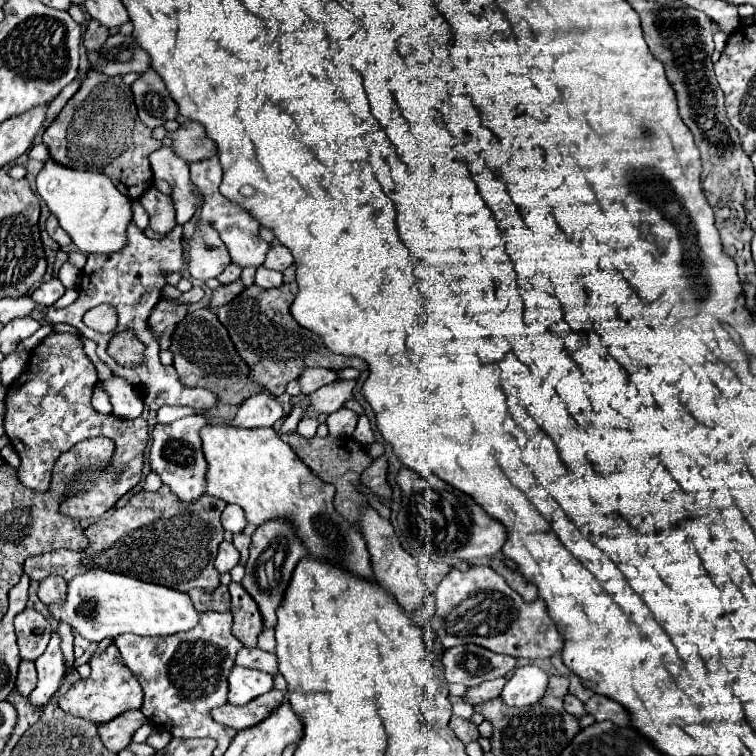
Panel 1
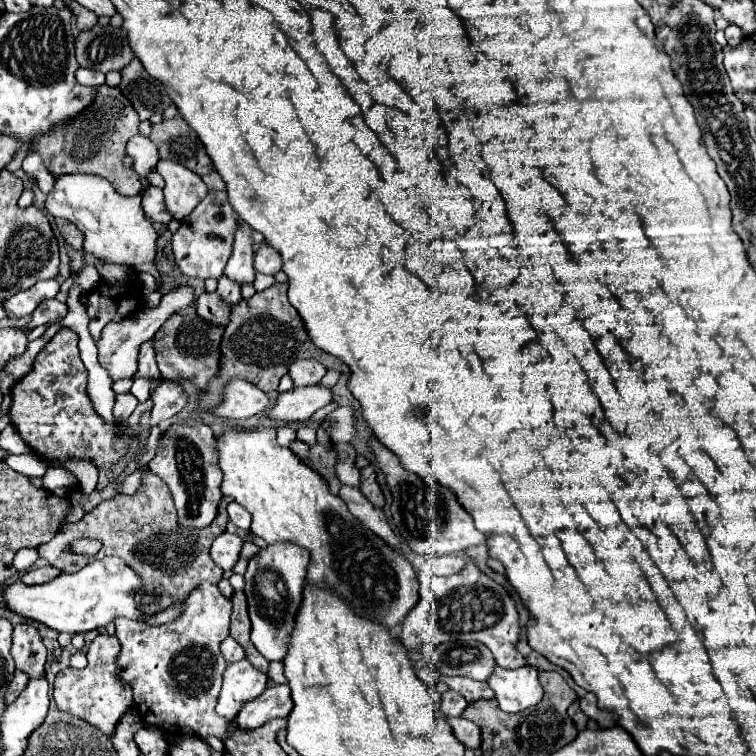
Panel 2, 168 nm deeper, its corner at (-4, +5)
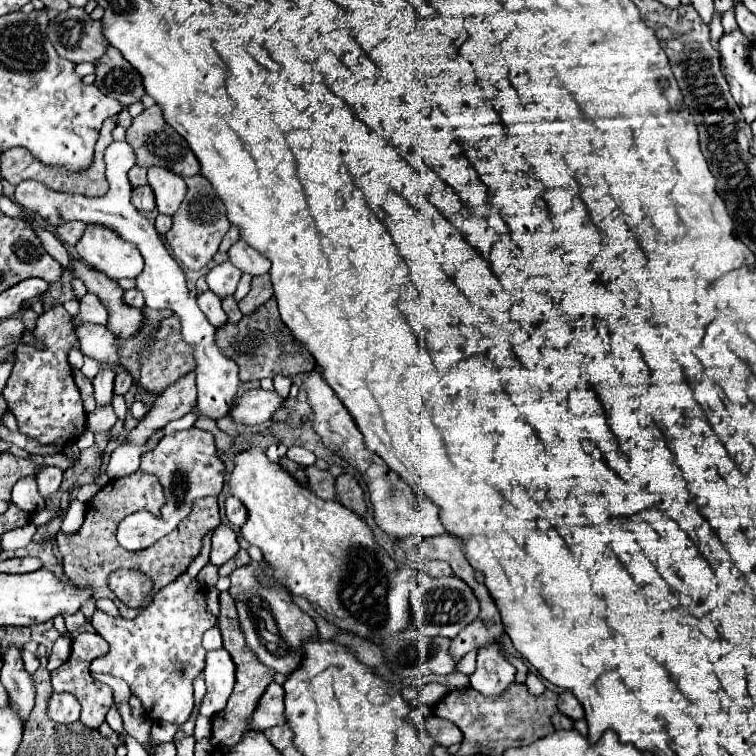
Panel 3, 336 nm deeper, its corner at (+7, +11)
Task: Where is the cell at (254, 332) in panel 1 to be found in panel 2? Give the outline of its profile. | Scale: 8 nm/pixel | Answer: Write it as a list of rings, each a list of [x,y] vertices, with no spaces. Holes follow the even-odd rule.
[[[274,284],[262,292],[256,292],[252,298],[240,300],[238,304],[232,306],[230,322],[226,326],[224,340],[222,340],[220,370],[216,378],[212,378],[212,384],[208,384],[208,392],[200,398],[202,408],[208,408],[220,402],[224,386],[234,378],[248,380],[264,392],[276,390],[280,378],[290,368],[290,360],[296,362],[302,358],[314,358],[322,362],[328,370],[334,368],[340,374],[350,374],[350,368],[340,358],[316,348],[316,344],[312,342],[312,338],[304,328],[304,322],[298,310],[288,302],[286,294],[288,294],[288,284]]]

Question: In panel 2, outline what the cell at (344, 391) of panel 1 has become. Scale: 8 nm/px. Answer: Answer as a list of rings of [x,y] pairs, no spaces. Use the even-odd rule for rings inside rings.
[[[322,384],[292,388],[278,396],[278,400],[272,406],[272,410],[268,412],[268,416],[278,422],[304,422],[316,410],[330,404],[332,396],[334,396],[332,388],[326,388]]]

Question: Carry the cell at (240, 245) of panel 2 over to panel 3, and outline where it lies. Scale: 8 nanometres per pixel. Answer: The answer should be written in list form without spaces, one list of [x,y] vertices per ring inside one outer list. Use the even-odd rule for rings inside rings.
[[[223,262],[219,266],[215,266],[207,276],[207,286],[213,294],[217,294],[221,300],[231,296],[237,290],[241,272],[237,272],[237,268],[233,268],[229,262]]]

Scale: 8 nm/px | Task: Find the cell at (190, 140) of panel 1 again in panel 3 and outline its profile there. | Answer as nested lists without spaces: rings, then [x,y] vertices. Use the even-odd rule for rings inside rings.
[[[159,106],[145,108],[137,118],[133,118],[133,124],[127,128],[127,142],[133,146],[137,154],[137,164],[143,168],[163,166],[183,178],[199,174],[199,160],[195,158],[189,144],[163,120]]]

